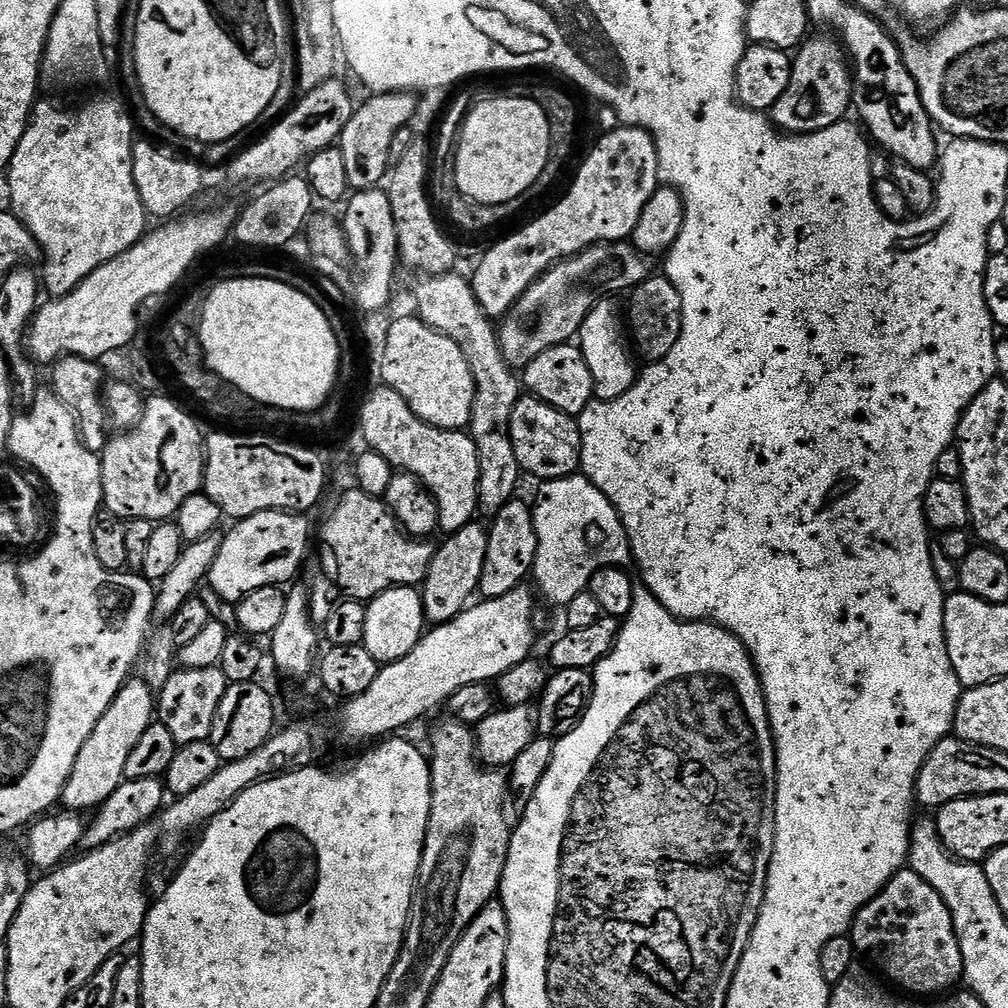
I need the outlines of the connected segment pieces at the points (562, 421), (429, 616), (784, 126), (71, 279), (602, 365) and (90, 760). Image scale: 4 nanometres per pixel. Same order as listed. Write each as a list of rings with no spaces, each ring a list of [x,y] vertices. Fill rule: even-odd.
[[[531,394],[521,395],[514,414],[510,414],[510,438],[514,442],[514,454],[518,454],[521,473],[528,475],[529,472],[540,482],[562,479],[581,471],[579,423]]]
[[[473,522],[462,526],[462,530],[451,533],[445,540],[448,541],[441,548],[435,549],[428,577],[422,585],[424,619],[432,626],[456,619],[473,603],[482,578],[482,566],[486,566],[488,528],[479,522]]]
[[[831,35],[814,36],[795,53],[790,86],[786,86],[782,98],[770,110],[772,123],[785,134],[826,130],[841,123],[852,108],[852,70],[845,49]]]
[[[92,100],[89,104],[82,105],[81,108],[72,109],[59,108],[56,104],[37,103],[32,109],[32,115],[28,117],[28,128],[22,134],[22,138],[14,150],[14,158],[7,166],[8,196],[12,199],[10,210],[28,227],[30,234],[36,239],[42,256],[44,252],[42,288],[49,297],[65,296],[73,292],[87,276],[94,274],[94,270],[98,270],[98,266],[118,258],[118,254],[133,248],[145,236],[146,229],[149,227],[150,217],[142,206],[138,186],[134,186],[134,170],[132,169],[132,146],[134,143],[132,128],[134,129],[134,120],[129,109],[125,105],[124,108],[116,100]]]
[[[611,299],[599,300],[586,314],[578,333],[578,347],[586,358],[586,366],[590,366],[590,374],[594,378],[595,399],[613,400],[622,398],[630,386],[636,384],[638,367],[632,361],[633,349],[630,347],[629,337],[626,335],[626,320],[615,308]]]
[[[132,678],[125,683],[114,702],[110,702],[106,714],[102,714],[98,726],[94,726],[90,738],[86,738],[86,746],[82,746],[74,762],[74,770],[70,770],[62,797],[65,809],[84,814],[87,808],[95,810],[108,801],[110,794],[114,794],[114,790],[118,790],[118,786],[124,783],[126,758],[130,758],[130,750],[134,750],[138,738],[142,738],[142,734],[146,734],[154,722],[157,708],[154,693],[144,679]]]

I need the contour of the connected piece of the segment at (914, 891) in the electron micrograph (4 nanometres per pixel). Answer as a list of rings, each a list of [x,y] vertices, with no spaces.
[[[901,870],[880,890],[852,921],[852,944],[857,953],[869,952],[884,967],[884,972],[913,997],[947,993],[964,975],[964,959],[958,946],[954,922],[946,902],[910,870]]]

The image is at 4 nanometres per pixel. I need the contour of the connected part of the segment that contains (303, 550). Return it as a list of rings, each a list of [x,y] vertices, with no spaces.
[[[259,512],[245,520],[237,520],[225,536],[220,540],[220,549],[214,558],[214,566],[209,570],[206,580],[222,600],[238,602],[246,594],[254,590],[262,590],[262,586],[284,586],[300,572],[300,563],[308,552],[308,519],[304,514],[295,512]]]

